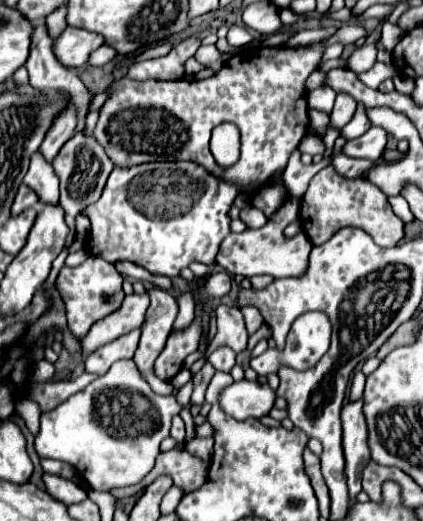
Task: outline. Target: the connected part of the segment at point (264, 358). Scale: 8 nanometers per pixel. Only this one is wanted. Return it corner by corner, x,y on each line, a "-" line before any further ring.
322,311
304,313
304,315
300,315
300,317
292,323
292,329
290,329
290,333
288,333
284,351
268,349
268,351
262,353
260,357
252,357
250,367
252,367
258,375
276,373
276,369
278,369
280,365
288,365
288,367
298,369
298,371
310,369
310,367
314,367
314,365
320,361
320,357
322,357
322,355
326,353
326,349
330,347
330,333
332,333
330,321
328,321
328,317
326,317

